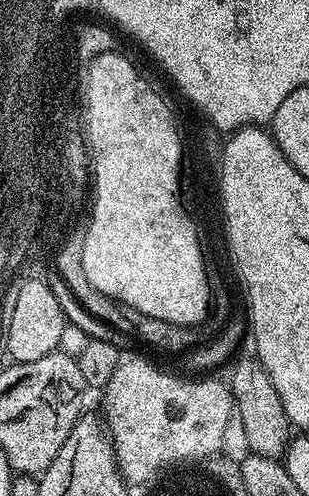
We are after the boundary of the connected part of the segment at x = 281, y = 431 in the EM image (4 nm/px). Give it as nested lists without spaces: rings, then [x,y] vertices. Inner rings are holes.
[[[253,352],[240,353],[234,359],[231,374],[229,373],[230,384],[234,387],[238,414],[238,429],[243,430],[243,438],[247,441],[247,450],[262,458],[282,459],[289,441],[289,435],[293,427],[287,421],[285,408],[261,364],[261,360]]]

